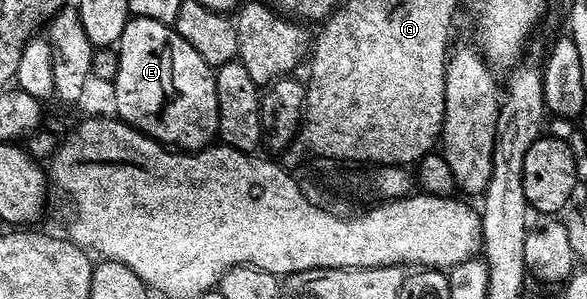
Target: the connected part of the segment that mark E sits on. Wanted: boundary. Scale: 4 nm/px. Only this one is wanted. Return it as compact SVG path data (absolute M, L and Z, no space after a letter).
M131 16L130 22L124 27L124 31L120 35L116 46L118 55L118 70L113 79L116 93L116 107L118 108L117 116L121 120L133 125L139 129L141 133L146 133L152 139L161 141L163 145L169 145L179 151L193 151L195 149L205 149L211 144L218 135L218 100L216 99L216 83L214 82L215 70L208 63L204 63L204 59L200 59L200 55L196 55L196 51L192 51L189 43L184 43L184 39L180 39L180 35L174 30L173 25L165 25L156 19L144 19L143 17Z

